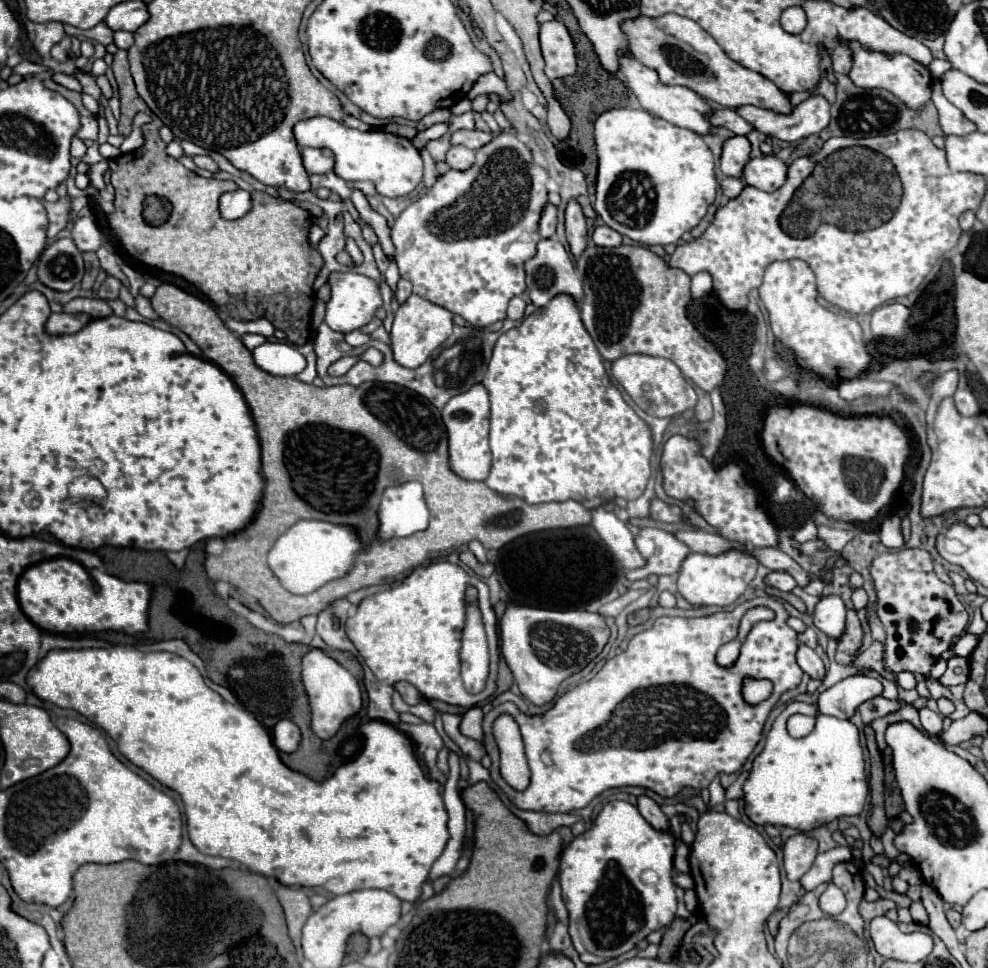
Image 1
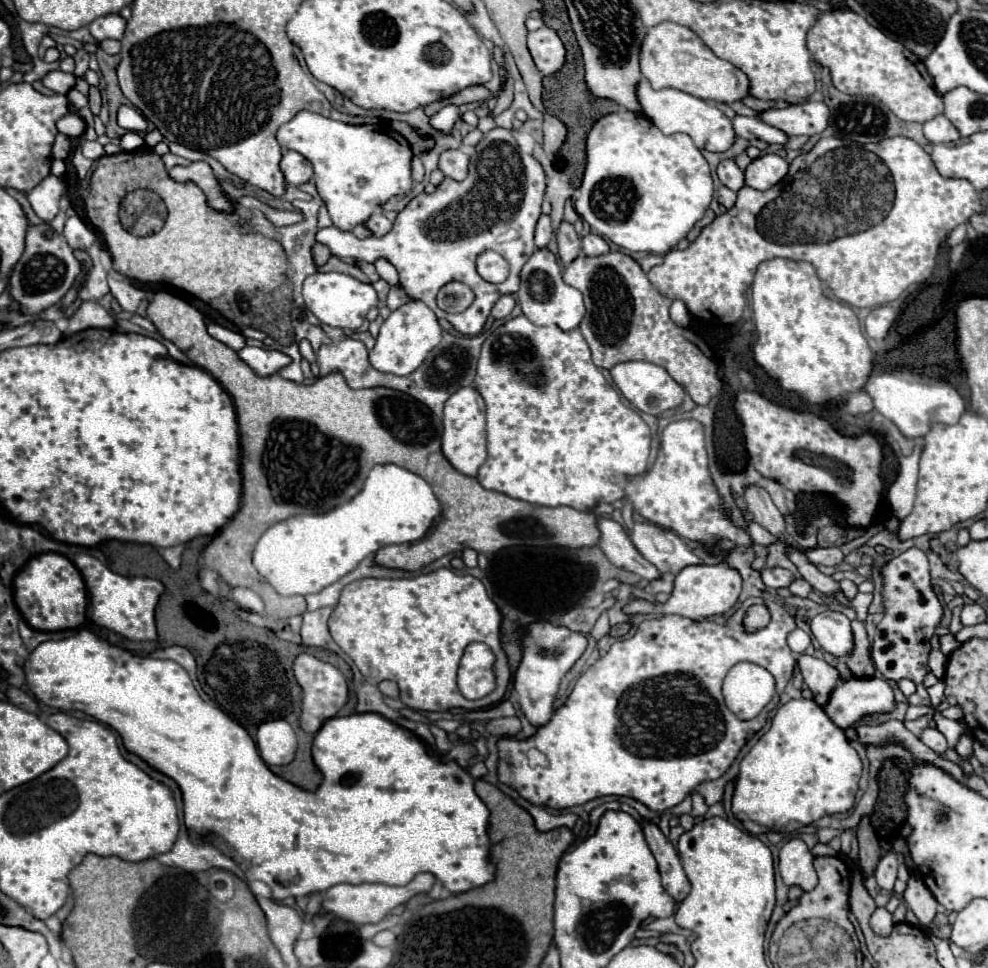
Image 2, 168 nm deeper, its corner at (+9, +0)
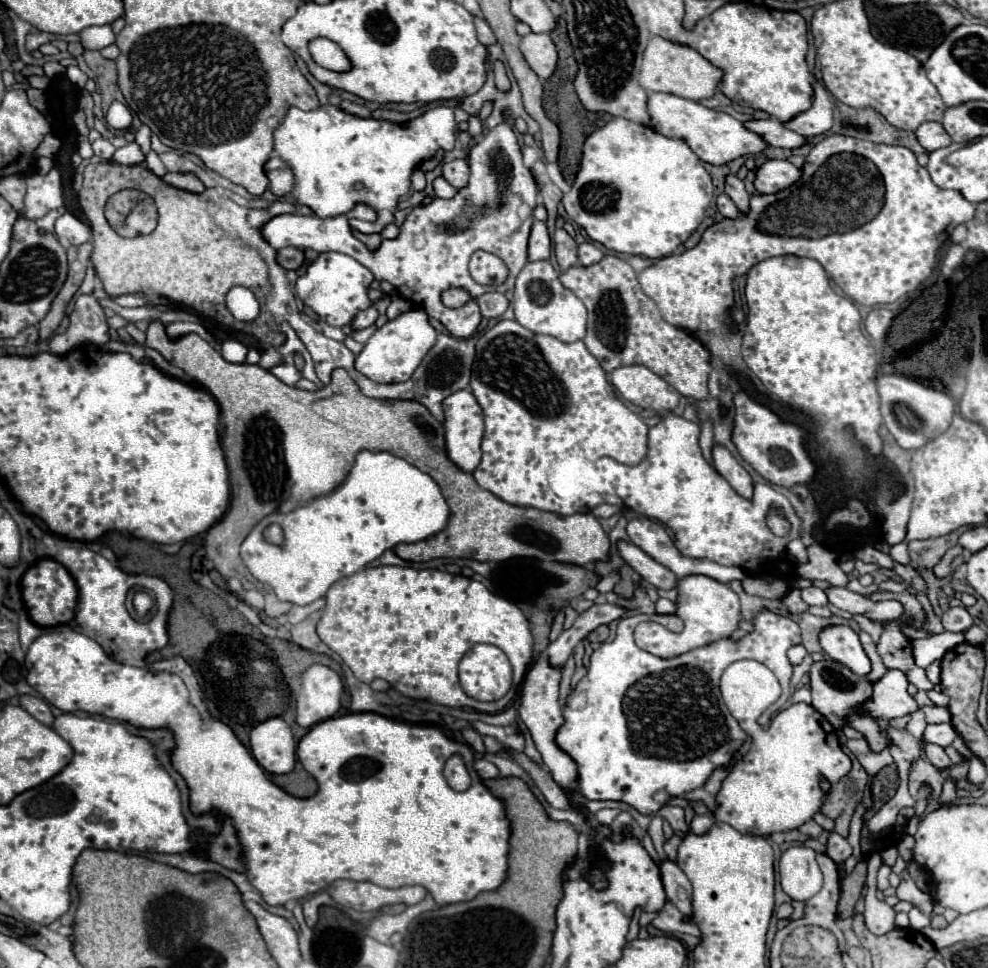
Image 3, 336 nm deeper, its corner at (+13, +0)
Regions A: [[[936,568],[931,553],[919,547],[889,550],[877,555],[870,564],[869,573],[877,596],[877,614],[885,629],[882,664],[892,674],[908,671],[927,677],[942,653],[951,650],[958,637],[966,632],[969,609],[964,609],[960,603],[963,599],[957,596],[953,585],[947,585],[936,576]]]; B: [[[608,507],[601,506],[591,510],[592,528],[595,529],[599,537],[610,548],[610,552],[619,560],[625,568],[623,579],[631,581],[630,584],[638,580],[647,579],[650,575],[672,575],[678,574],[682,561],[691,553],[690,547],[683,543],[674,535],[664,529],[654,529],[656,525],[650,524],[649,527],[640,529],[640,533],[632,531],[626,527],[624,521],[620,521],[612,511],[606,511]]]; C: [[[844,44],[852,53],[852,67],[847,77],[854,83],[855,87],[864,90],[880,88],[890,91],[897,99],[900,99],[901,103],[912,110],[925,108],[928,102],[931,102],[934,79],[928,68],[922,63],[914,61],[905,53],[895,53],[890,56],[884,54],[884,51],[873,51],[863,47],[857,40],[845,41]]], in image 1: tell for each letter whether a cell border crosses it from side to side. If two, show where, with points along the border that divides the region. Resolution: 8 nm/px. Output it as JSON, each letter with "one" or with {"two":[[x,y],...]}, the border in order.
{"A":"one","B":{"two":[[635,533],[634,544],[645,563],[641,567],[625,570]]},"C":"one"}

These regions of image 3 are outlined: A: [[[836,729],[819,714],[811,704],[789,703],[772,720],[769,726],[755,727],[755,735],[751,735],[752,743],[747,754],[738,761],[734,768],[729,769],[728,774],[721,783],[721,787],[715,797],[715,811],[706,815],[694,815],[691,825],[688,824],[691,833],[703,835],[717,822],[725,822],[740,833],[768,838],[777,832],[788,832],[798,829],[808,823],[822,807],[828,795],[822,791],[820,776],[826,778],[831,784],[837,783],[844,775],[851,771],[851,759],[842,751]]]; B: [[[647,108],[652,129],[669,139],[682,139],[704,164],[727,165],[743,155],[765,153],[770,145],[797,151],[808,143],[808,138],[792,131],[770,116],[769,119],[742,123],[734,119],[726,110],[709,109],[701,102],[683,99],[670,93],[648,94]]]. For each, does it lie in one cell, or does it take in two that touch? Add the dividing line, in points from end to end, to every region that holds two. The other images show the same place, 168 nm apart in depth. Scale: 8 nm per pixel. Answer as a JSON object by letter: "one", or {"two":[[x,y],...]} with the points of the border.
{"A":"one","B":{"two":[[744,123],[748,128],[756,132],[768,146]]}}

